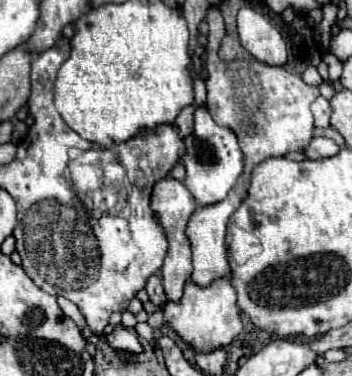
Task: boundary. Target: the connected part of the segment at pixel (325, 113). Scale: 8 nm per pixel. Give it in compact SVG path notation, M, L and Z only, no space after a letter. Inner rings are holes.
M318 96L312 102L312 114L314 114L314 126L316 128L328 128L330 126L330 102L322 96Z

